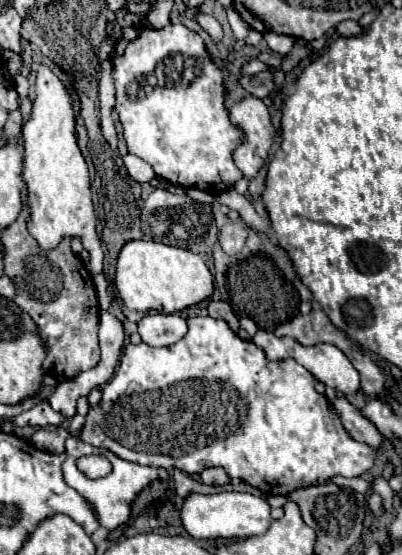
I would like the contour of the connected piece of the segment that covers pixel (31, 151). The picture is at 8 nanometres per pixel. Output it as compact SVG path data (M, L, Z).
M45 65L37 71L37 95L33 101L33 113L31 119L23 123L23 145L25 145L25 169L23 169L23 181L25 181L25 201L29 205L29 219L27 229L43 247L45 251L51 247L57 247L61 239L67 237L79 237L83 247L89 251L90 264L88 270L92 277L103 269L103 249L101 241L95 231L95 213L93 213L93 201L91 201L91 179L89 179L89 167L81 155L81 149L77 147L75 137L75 117L73 117L73 101L65 89L65 85L59 81L57 75Z

